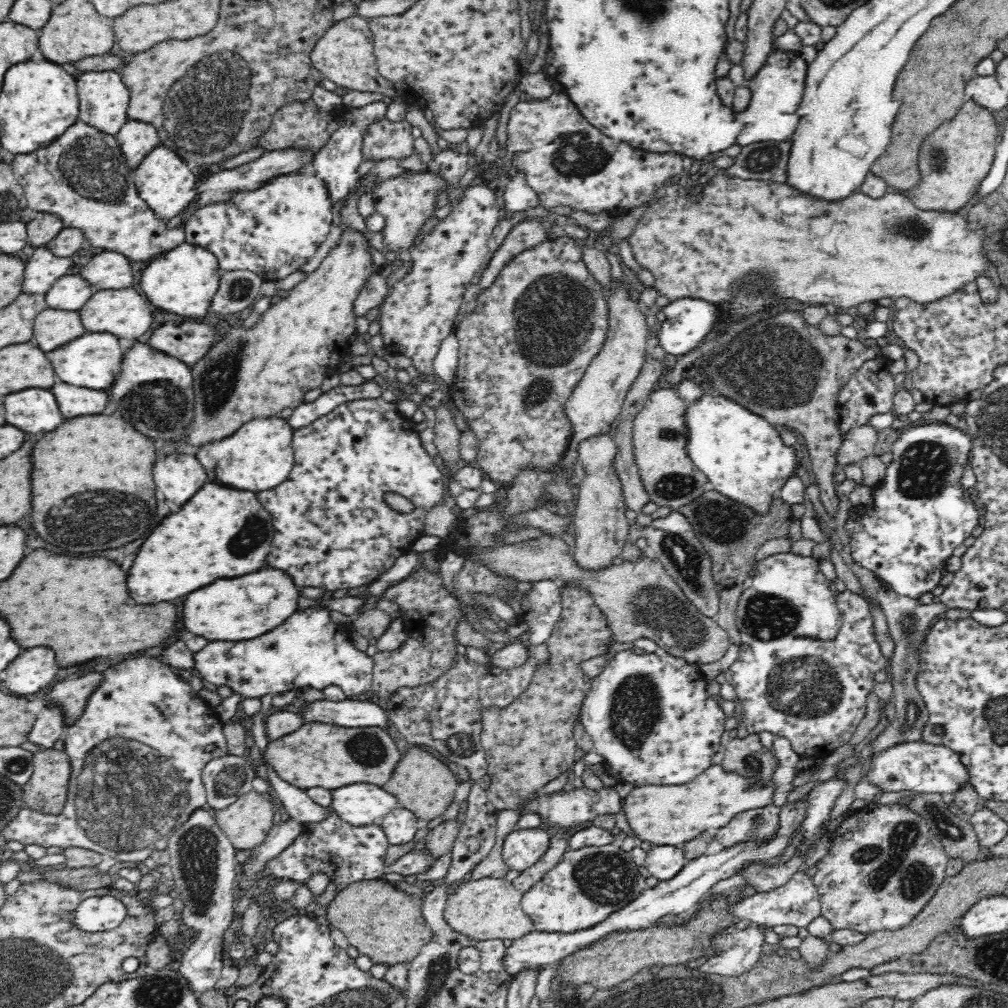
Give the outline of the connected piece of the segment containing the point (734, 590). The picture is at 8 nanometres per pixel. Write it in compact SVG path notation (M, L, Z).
M742 583L735 587L727 587L719 592L719 613L713 617L714 621L728 633L730 643L738 646L741 645L741 636L735 618L739 599L741 598L742 592L744 592L747 587L748 584Z

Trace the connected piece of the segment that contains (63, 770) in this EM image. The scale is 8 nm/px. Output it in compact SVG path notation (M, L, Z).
M41 747L33 753L32 763L32 776L22 785L25 806L42 815L58 815L67 800L70 757L64 750Z

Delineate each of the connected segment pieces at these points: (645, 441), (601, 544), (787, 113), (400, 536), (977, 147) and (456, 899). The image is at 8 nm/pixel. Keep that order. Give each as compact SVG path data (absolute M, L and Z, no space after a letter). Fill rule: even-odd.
M658 389L648 395L632 427L632 444L644 489L658 507L678 510L707 492L708 478L692 463L686 451L688 431L685 425L687 401L673 389Z
M609 433L596 435L579 443L576 450L579 453L580 462L584 465L584 472L586 475L582 480L582 484L580 484L580 493L578 494L578 502L576 502L575 507L573 525L576 531L574 532L576 540L572 559L578 563L578 566L584 567L584 569L590 571L595 571L609 567L612 565L613 558L620 555L624 543L630 540L629 528L631 524L624 514L624 510L626 510L627 507L625 506L623 498L621 481L618 479L616 470L613 466L617 454L616 441L614 441Z
M774 46L764 66L746 81L747 87L751 90L751 99L747 110L735 114L735 124L743 125L736 144L743 147L765 140L790 141L790 136L794 134L801 120L799 111L805 89L807 64L800 52L780 51Z
M405 389L403 391L398 390L397 399L392 402L380 398L362 398L362 400L350 400L349 402L339 404L334 407L332 412L321 416L318 420L308 424L308 426L299 428L293 432L292 436L292 448L294 452L294 465L293 470L288 476L288 480L268 492L258 492L258 500L262 502L262 506L270 512L272 516L272 525L274 527L274 544L272 544L272 550L270 550L270 556L268 556L268 564L272 568L278 568L278 570L284 570L288 572L296 586L302 587L314 587L316 590L335 591L342 594L347 589L353 589L358 587L364 587L365 585L373 583L377 578L380 578L382 574L386 574L396 558L408 553L411 550L413 542L423 533L424 522L430 508L434 508L438 504L444 503L445 491L444 491L444 476L440 473L440 470L434 464L434 458L426 452L422 442L420 441L420 433L416 431L416 423L404 417L400 411L398 411L398 402L404 398L414 398L413 391L411 389ZM392 492L398 493L400 496L408 499L413 505L414 509L410 513L402 513L395 511L384 501L384 494Z
M976 101L966 102L950 122L938 126L922 142L920 148L922 180L916 188L912 188L910 200L916 207L925 211L958 211L972 198L982 178L990 172L996 152L996 139L999 138L1000 131L992 111L983 108Z
M486 877L480 880L461 881L456 887L453 894L449 894L444 909L444 918L455 932L470 938L472 941L486 941L492 939L506 940L510 938L512 941L518 940L526 934L536 932L533 920L523 911L521 907L521 893L510 881L503 878Z

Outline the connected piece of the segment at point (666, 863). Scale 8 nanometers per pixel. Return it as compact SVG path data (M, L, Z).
M652 846L647 852L644 866L654 878L667 881L674 878L684 864L686 864L686 858L680 846Z

